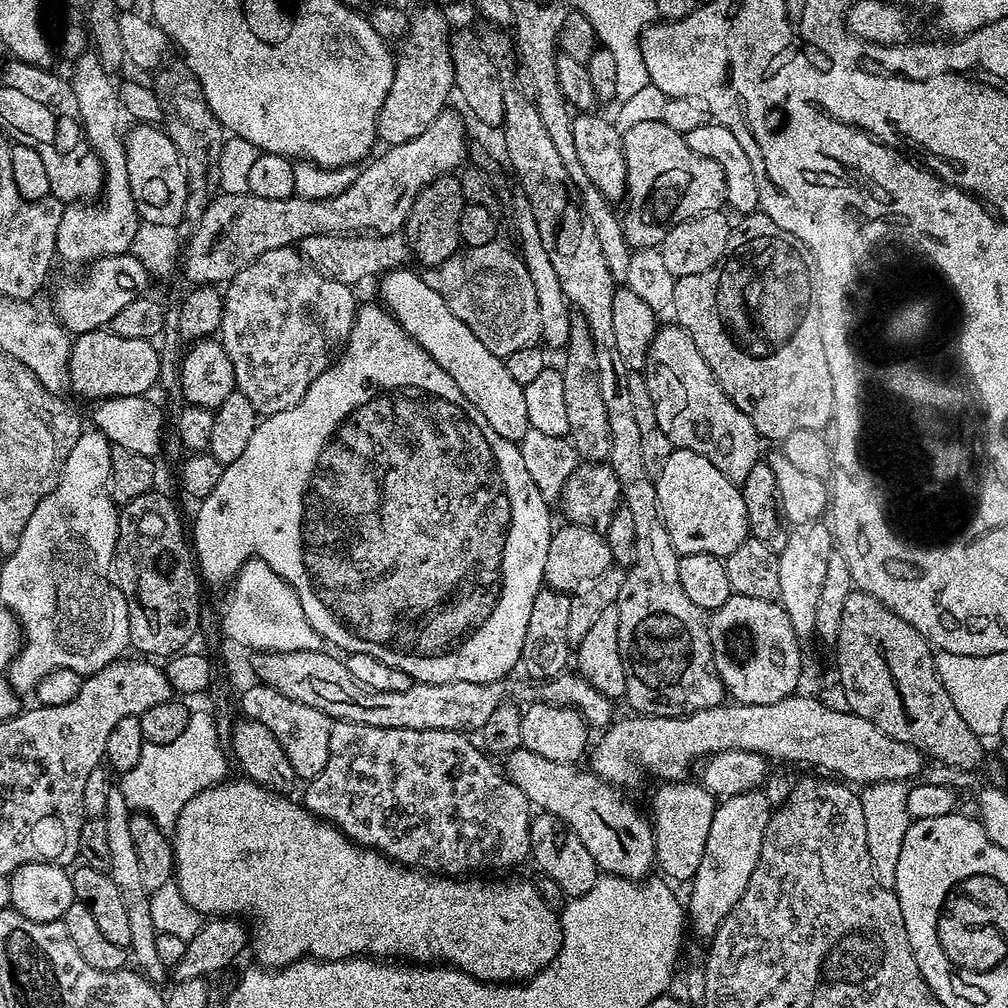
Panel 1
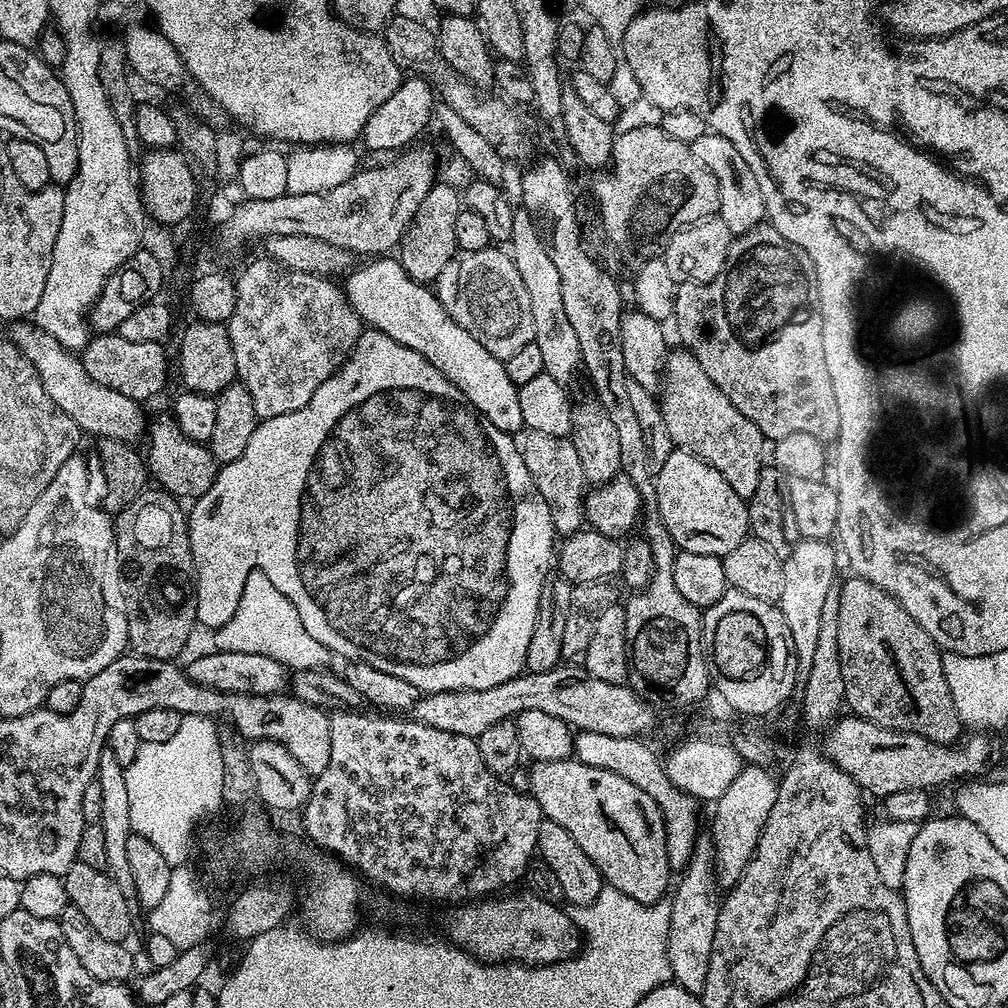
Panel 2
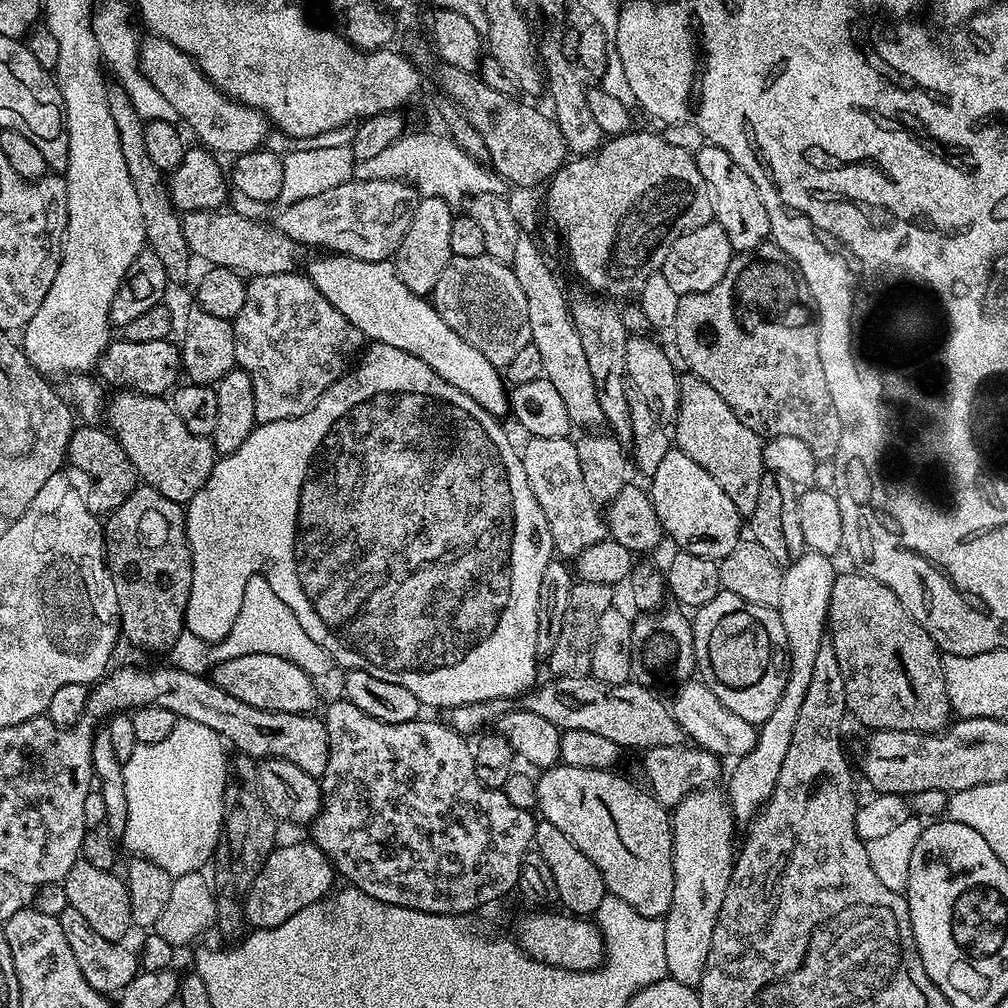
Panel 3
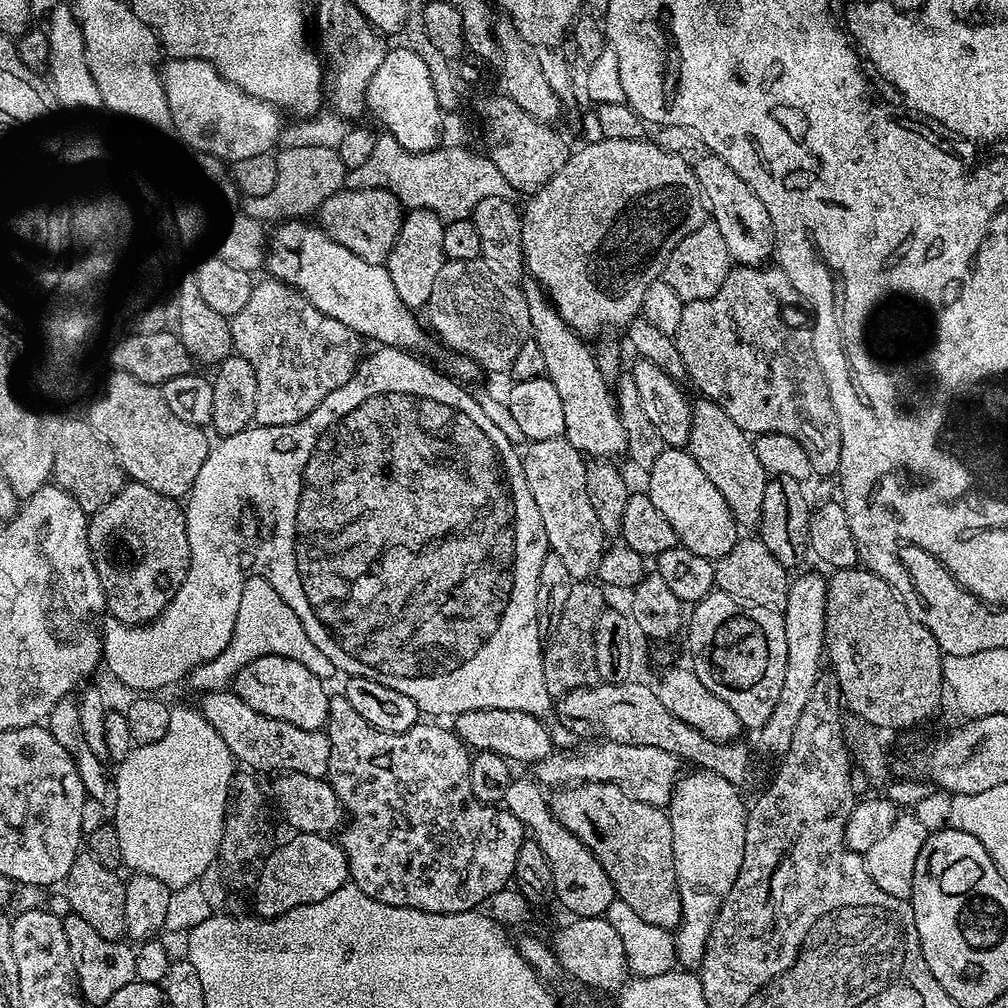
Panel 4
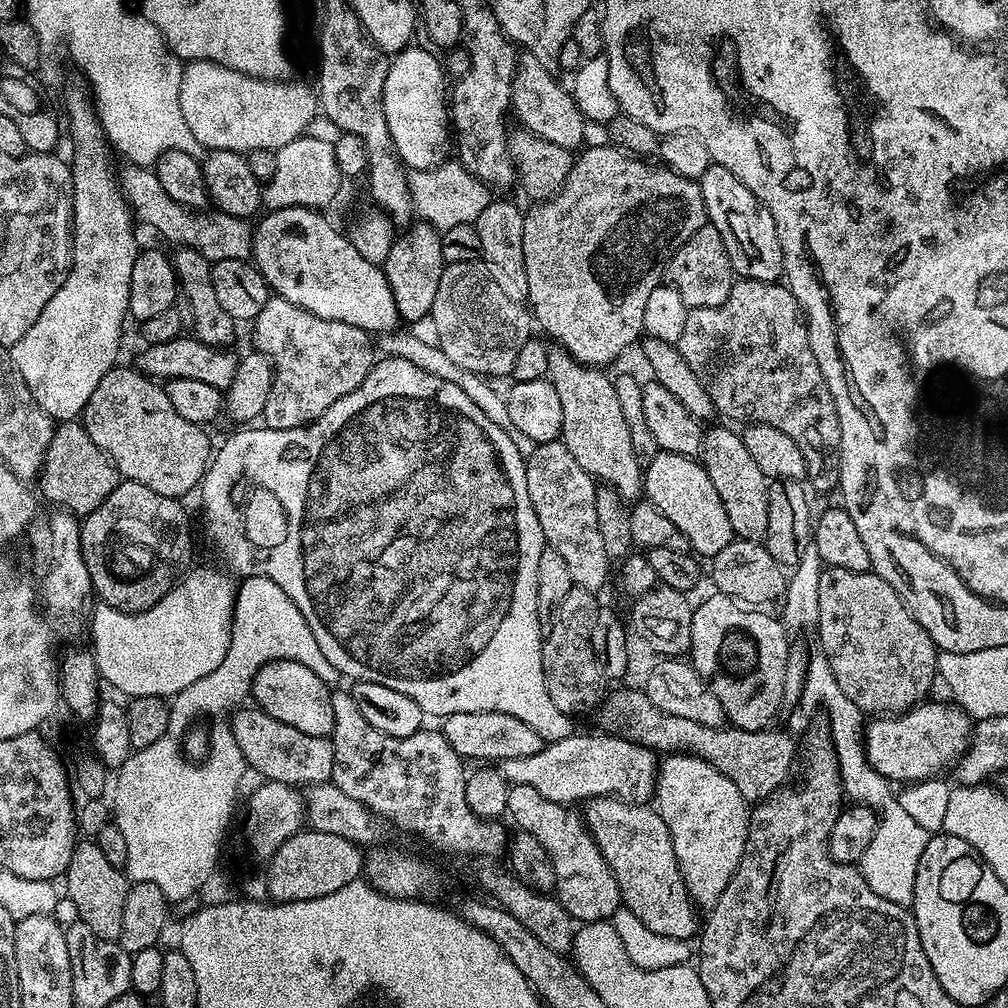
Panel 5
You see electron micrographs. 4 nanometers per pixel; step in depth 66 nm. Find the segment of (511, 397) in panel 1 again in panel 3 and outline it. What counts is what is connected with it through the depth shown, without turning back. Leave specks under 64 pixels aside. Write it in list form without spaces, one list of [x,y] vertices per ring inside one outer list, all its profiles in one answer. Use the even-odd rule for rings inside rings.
[[[320,254],[317,260],[312,260],[306,269],[308,279],[318,286],[318,290],[332,306],[342,310],[346,318],[360,333],[369,341],[394,346],[394,350],[406,350],[406,354],[414,354],[414,358],[422,358],[434,374],[446,378],[450,386],[458,386],[462,394],[474,398],[482,410],[497,418],[504,418],[510,412],[510,392],[506,387],[506,381],[502,375],[501,369],[495,368],[486,358],[486,354],[474,350],[470,342],[466,342],[438,314],[438,310],[432,304],[431,299],[414,294],[414,290],[406,290],[402,278],[398,278],[395,263],[391,259],[379,260],[378,262],[366,262],[365,260],[356,260],[353,256],[341,256],[339,254]]]

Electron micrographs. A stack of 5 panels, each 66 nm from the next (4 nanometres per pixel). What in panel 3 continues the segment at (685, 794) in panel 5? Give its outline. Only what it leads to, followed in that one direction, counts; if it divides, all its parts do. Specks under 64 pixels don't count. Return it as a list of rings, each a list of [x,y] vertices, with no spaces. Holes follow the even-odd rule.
[[[719,787],[701,788],[699,792],[691,792],[684,801],[676,805],[671,813],[672,821],[672,865],[674,866],[674,902],[670,902],[670,910],[662,917],[665,928],[665,946],[666,946],[666,966],[668,967],[668,976],[671,979],[689,984],[692,988],[699,989],[702,982],[702,974],[706,966],[706,958],[710,954],[710,942],[714,934],[714,926],[718,922],[718,910],[722,910],[722,898],[726,898],[726,886],[730,886],[732,877],[732,865],[736,862],[736,853],[738,851],[738,836],[736,840],[736,831],[738,825],[732,816],[732,807],[728,805],[727,795],[723,791],[719,792]]]

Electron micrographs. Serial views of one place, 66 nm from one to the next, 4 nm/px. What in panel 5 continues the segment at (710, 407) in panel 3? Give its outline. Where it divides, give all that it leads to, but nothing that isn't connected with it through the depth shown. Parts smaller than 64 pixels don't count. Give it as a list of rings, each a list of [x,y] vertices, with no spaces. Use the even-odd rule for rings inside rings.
[[[728,428],[707,429],[698,459],[706,474],[710,474],[710,482],[714,482],[718,498],[722,498],[726,506],[726,518],[730,518],[733,537],[763,541],[766,534],[766,506],[770,481],[762,474],[762,470],[758,470],[754,458],[750,458],[743,435],[739,431],[731,432]]]

